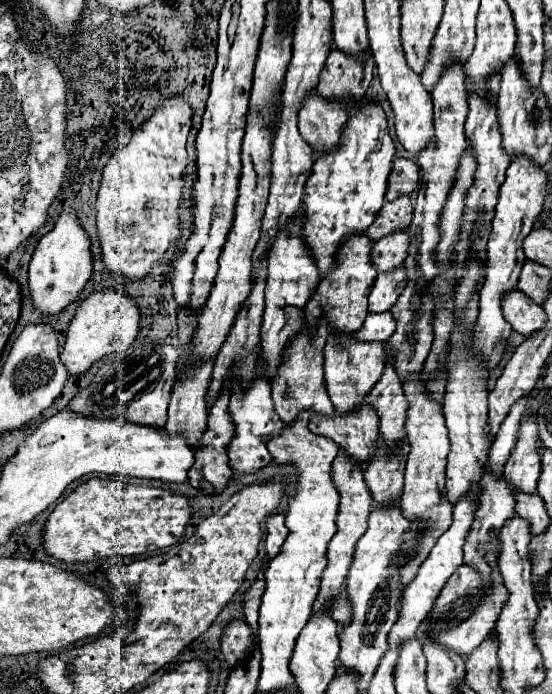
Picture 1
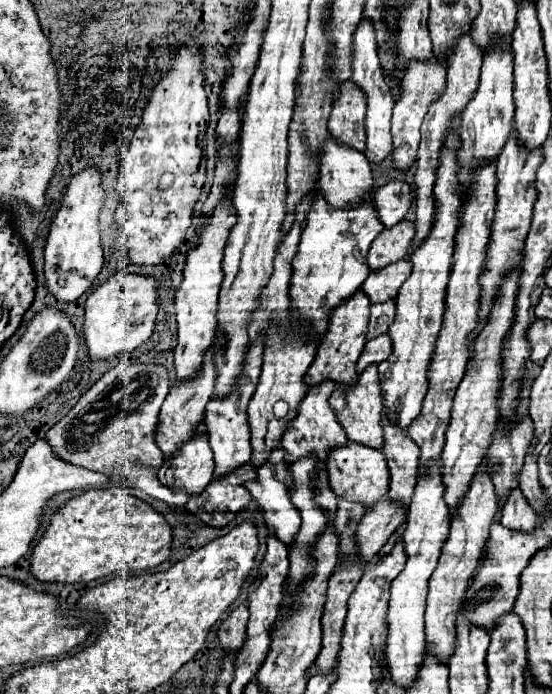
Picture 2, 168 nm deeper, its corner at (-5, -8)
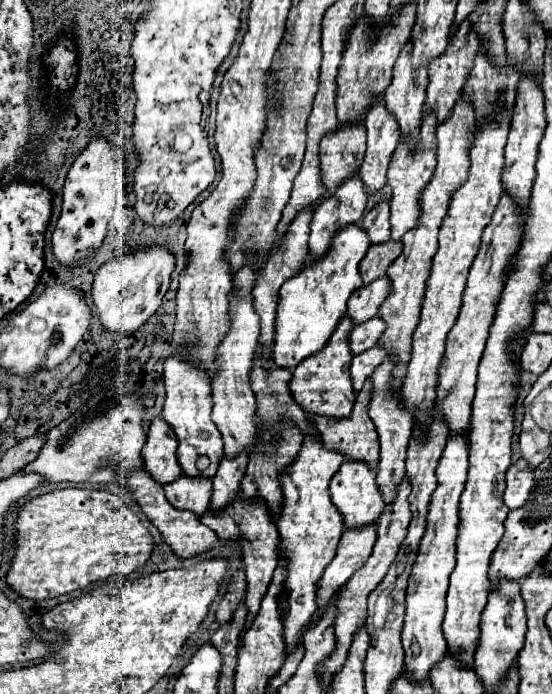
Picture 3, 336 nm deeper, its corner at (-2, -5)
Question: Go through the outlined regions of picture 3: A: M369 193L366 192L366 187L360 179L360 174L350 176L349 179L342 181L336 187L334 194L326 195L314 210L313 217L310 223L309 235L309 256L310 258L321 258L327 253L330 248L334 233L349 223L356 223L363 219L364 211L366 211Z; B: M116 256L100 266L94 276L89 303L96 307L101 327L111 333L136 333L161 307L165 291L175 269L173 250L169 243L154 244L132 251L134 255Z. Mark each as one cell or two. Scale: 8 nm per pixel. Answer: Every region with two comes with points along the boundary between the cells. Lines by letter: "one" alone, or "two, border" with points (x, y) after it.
A: one
B: one

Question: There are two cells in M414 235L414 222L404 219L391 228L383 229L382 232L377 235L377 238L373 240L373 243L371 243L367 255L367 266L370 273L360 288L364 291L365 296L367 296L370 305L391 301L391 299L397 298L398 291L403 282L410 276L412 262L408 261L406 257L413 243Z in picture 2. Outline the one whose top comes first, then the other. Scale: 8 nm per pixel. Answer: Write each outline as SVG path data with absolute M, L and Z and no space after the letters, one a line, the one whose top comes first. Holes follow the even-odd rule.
M407 219L388 229L383 229L371 243L367 266L370 271L385 269L393 262L406 259L413 237L415 235L414 222Z
M407 259L389 264L385 269L370 271L361 286L370 305L396 299L403 282L410 276L412 262Z

